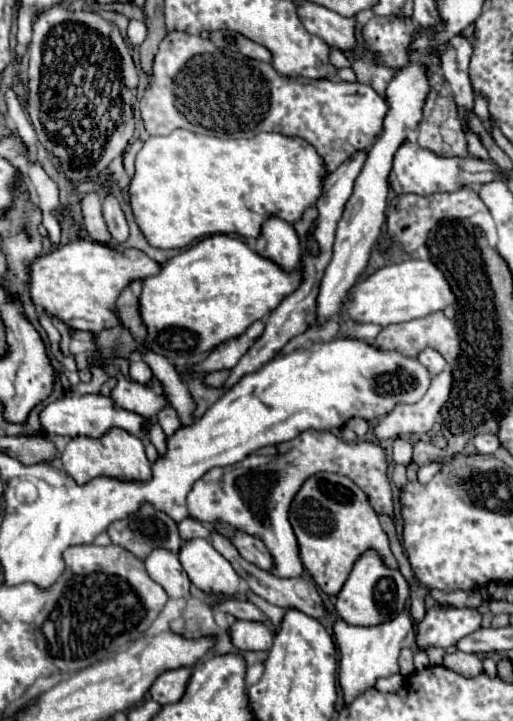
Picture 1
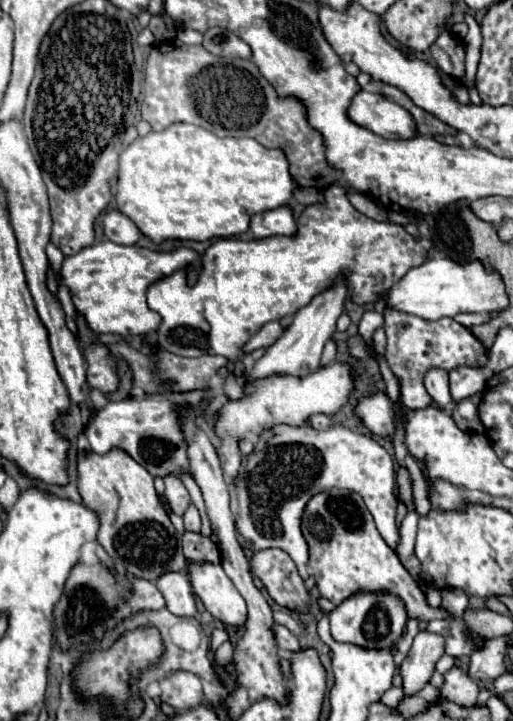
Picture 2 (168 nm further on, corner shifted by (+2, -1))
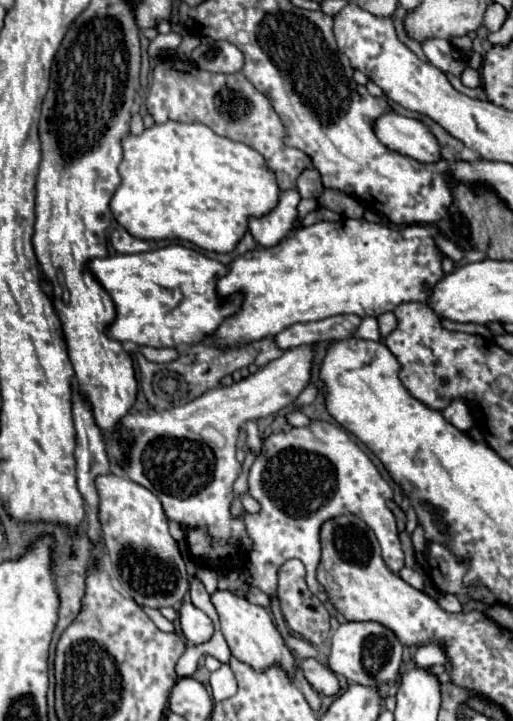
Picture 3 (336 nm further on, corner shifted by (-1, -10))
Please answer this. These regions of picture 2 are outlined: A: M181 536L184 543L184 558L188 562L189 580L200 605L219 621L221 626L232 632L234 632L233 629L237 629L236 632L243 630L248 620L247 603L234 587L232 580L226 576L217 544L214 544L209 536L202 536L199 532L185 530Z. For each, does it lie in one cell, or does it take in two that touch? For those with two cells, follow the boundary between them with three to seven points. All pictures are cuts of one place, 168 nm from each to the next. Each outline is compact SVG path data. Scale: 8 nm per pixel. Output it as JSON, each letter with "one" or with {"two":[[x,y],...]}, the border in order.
{"A":{"two":[[188,563],[190,561],[206,561],[220,564]]}}

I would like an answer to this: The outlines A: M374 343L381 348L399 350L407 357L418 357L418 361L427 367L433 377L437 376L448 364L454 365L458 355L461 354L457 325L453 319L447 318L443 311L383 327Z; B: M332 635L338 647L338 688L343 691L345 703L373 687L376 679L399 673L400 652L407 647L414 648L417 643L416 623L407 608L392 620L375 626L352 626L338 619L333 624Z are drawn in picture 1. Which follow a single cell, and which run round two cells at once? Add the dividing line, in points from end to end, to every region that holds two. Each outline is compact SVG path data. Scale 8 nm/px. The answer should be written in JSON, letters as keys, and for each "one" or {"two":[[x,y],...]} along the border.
{"A":{"two":[[417,356],[424,348],[432,348],[448,363]]},"B":"one"}

